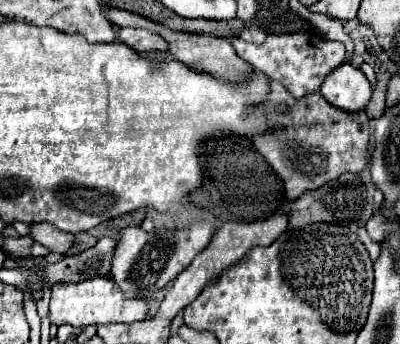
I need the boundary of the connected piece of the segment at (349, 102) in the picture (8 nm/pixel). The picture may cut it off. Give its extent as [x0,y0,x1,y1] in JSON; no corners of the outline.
[320,63,372,113]

